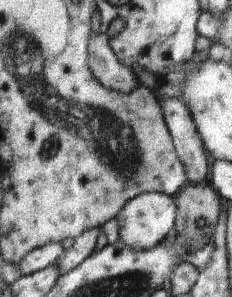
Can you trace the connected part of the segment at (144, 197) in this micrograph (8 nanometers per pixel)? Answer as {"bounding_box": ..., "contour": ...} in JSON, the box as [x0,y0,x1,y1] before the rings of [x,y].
{"bounding_box":[116,192,180,251],"contour":[[[146,192],[128,202],[121,215],[116,217],[118,221],[119,239],[124,239],[130,247],[140,251],[152,251],[156,249],[172,233],[176,227],[180,208],[177,198],[160,192]]]}

